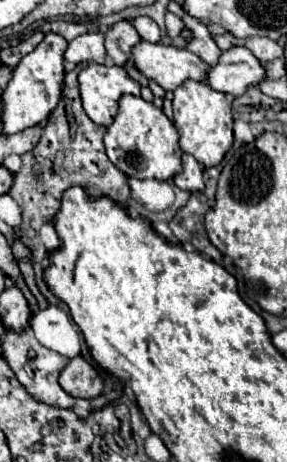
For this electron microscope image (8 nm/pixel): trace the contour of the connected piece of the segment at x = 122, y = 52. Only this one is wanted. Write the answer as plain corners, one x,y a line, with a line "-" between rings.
118,21
106,33
106,53
114,65
126,65
126,57
130,57
130,49
138,45
140,35
132,27
130,21

